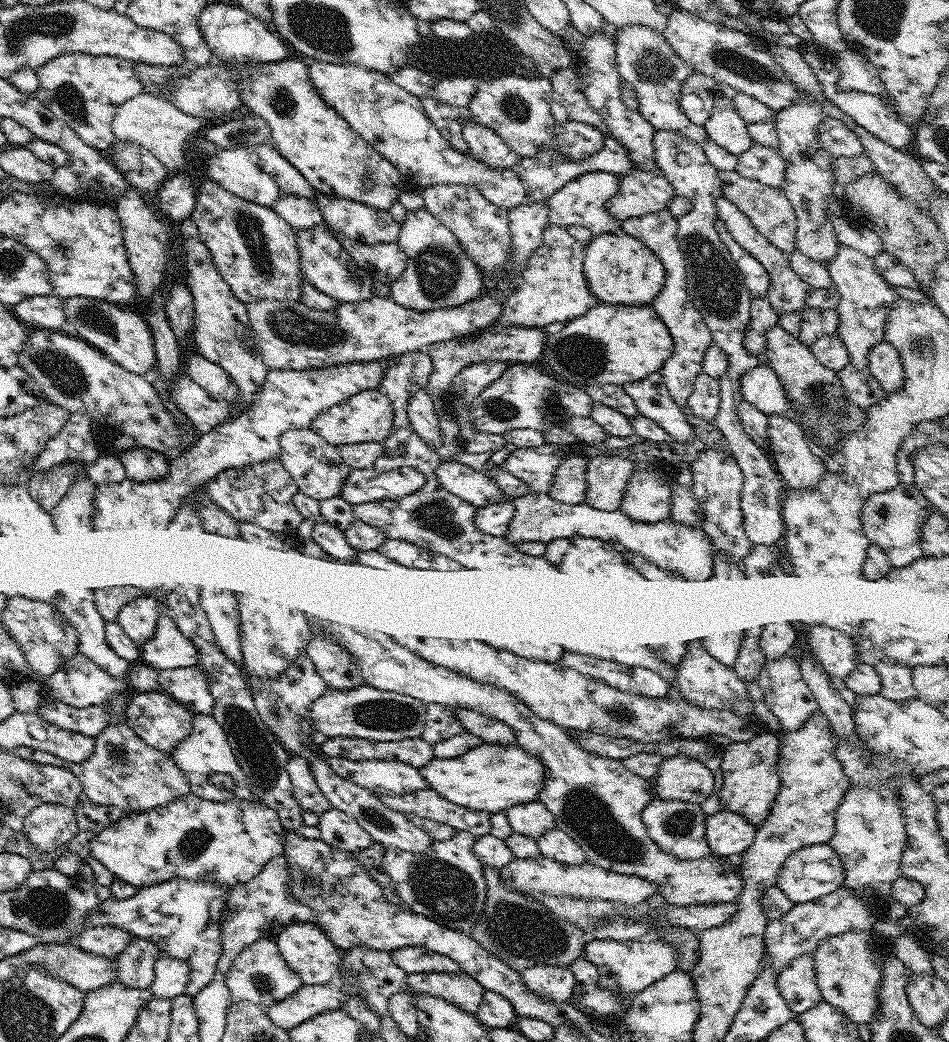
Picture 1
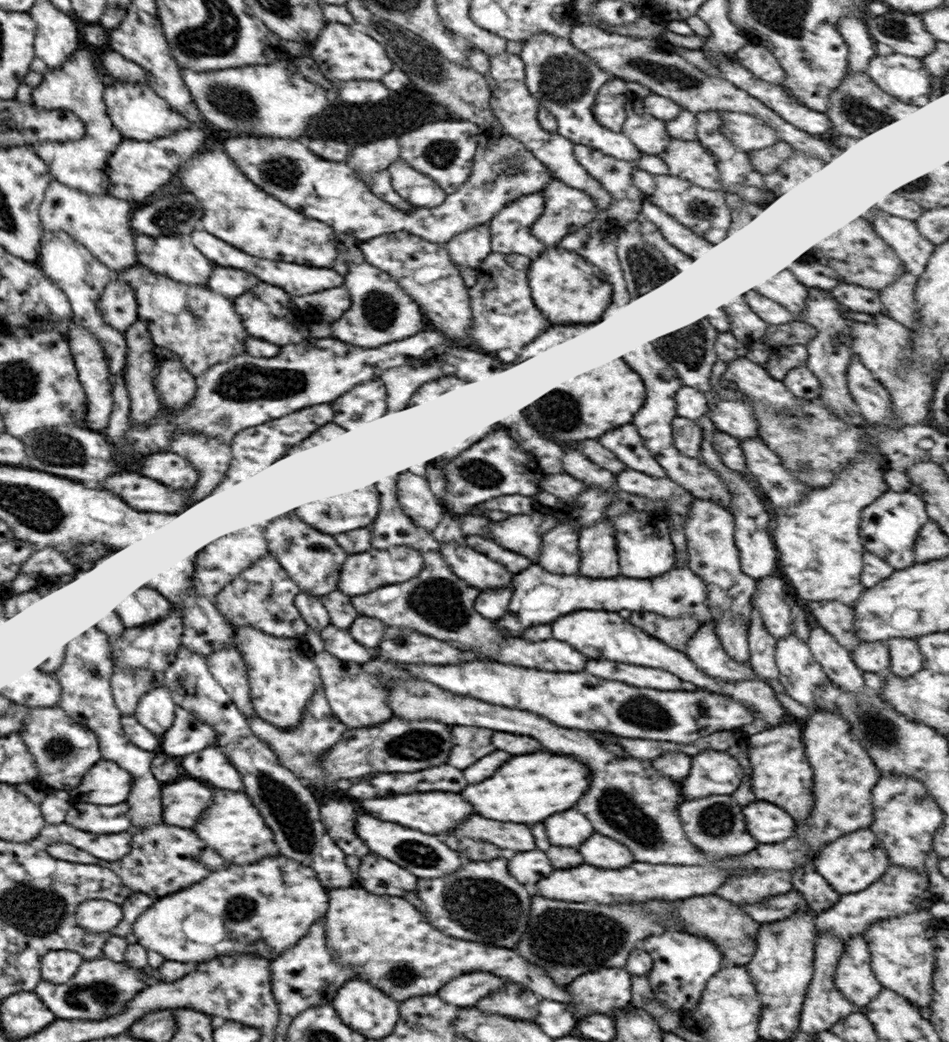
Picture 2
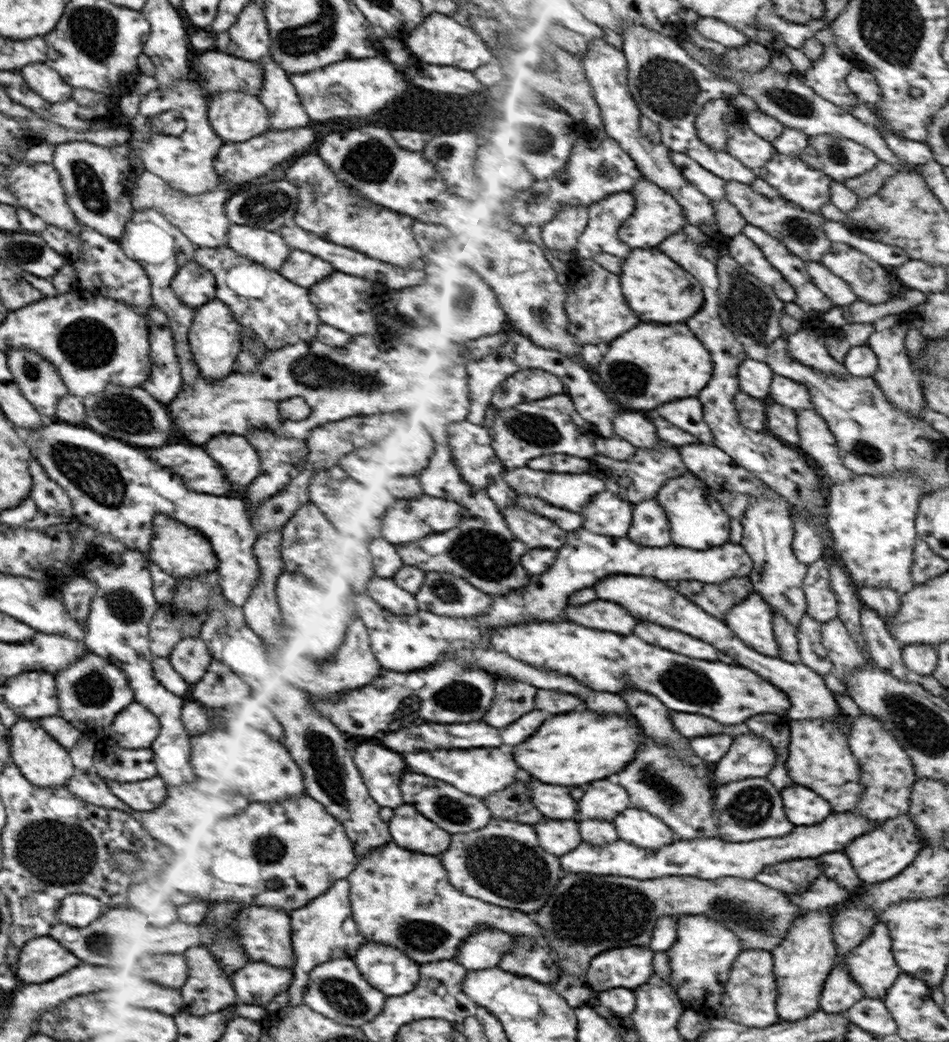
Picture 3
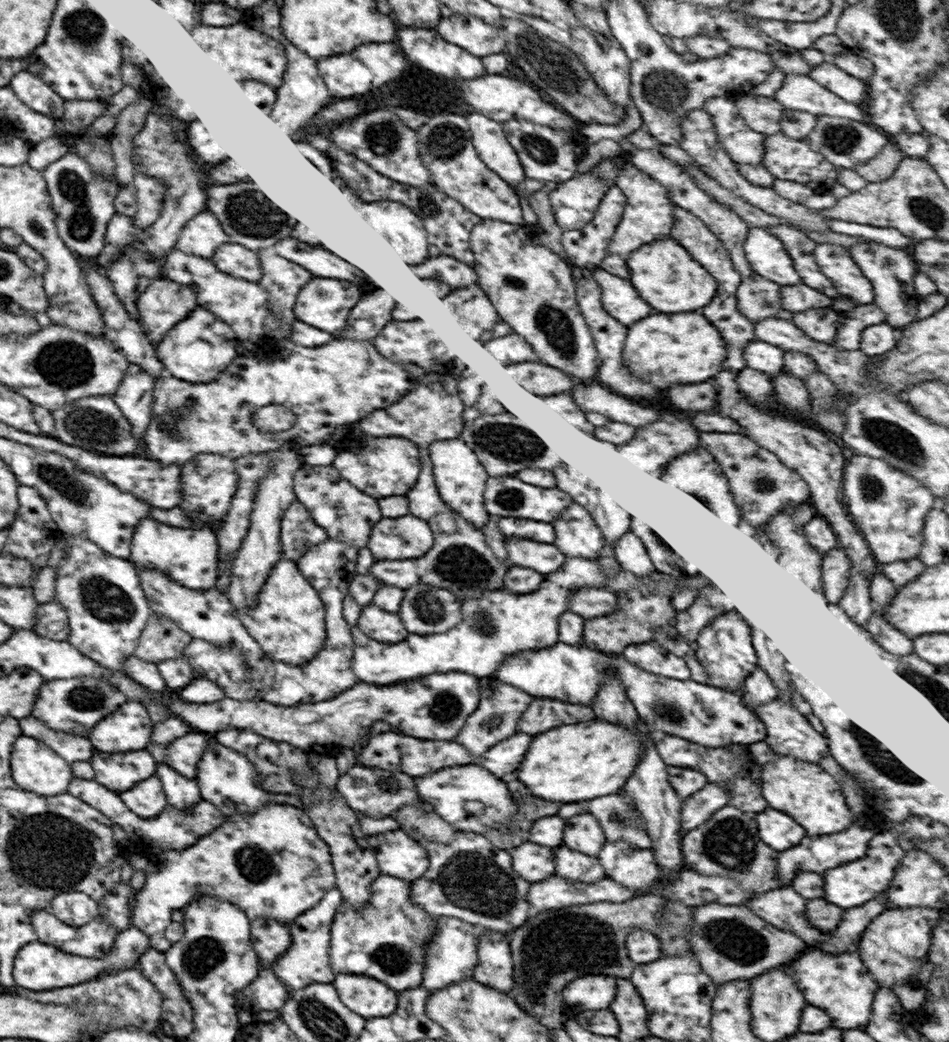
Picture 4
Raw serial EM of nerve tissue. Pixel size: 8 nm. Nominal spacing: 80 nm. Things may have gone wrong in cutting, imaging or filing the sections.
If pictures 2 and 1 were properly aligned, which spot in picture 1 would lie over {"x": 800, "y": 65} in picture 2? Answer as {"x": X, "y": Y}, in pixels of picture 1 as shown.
{"x": 890, "y": 74}

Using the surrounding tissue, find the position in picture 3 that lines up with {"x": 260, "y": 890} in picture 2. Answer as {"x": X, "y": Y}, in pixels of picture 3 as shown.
{"x": 292, "y": 836}

